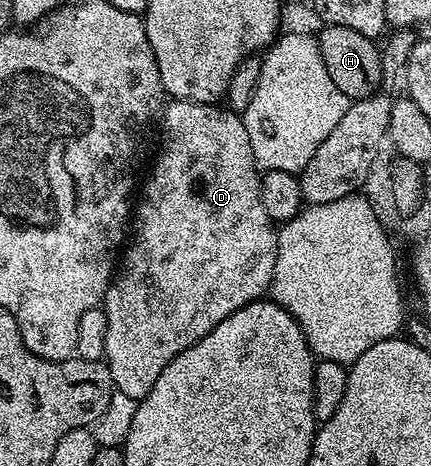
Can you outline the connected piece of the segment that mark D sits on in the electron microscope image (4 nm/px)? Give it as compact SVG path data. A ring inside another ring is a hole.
M172 99L163 109L161 132L162 128L163 145L159 148L159 157L155 160L155 169L152 170L147 185L144 188L142 185L143 201L140 204L138 201L137 204L139 221L136 224L134 221L133 224L135 241L132 242L131 249L129 249L130 244L126 249L127 257L125 257L125 252L121 260L121 267L114 273L101 305L102 311L107 311L107 333L104 336L102 333L101 348L102 351L103 348L107 351L105 363L111 372L112 385L118 392L136 402L144 400L149 394L149 390L153 390L153 382L157 382L161 370L165 370L165 366L169 366L169 362L173 362L173 358L177 358L177 354L189 350L189 346L193 346L201 338L205 338L205 334L209 334L209 330L213 330L221 322L225 322L225 318L229 318L229 314L241 310L254 300L266 297L271 287L273 270L277 266L279 234L276 225L269 218L269 214L265 214L265 206L261 206L261 190L259 189L261 170L255 164L253 146L249 146L249 130L245 130L242 115L232 112L230 108L220 106L218 103L198 104L192 100Z

